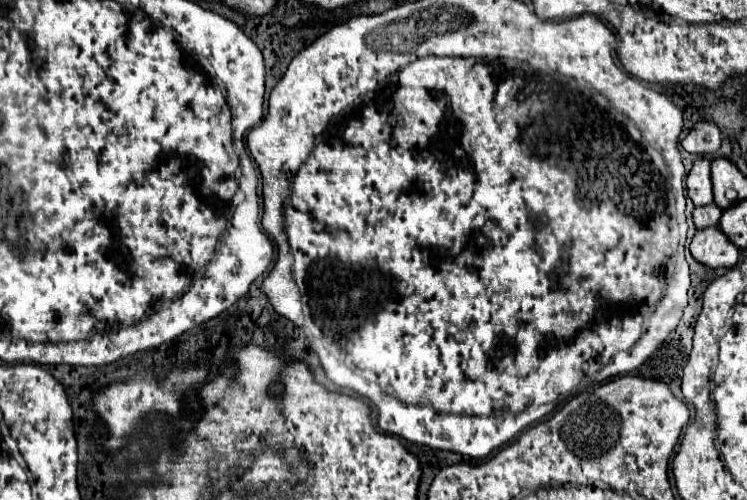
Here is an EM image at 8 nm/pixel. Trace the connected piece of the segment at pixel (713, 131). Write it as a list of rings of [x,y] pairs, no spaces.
[[[695,122],[681,146],[691,154],[713,154],[721,146],[721,132],[713,122]]]

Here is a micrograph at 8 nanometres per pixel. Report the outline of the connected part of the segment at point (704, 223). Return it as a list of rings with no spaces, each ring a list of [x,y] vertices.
[[[707,204],[707,206],[697,206],[693,210],[693,222],[697,228],[707,228],[707,226],[717,226],[721,212],[717,204]]]

